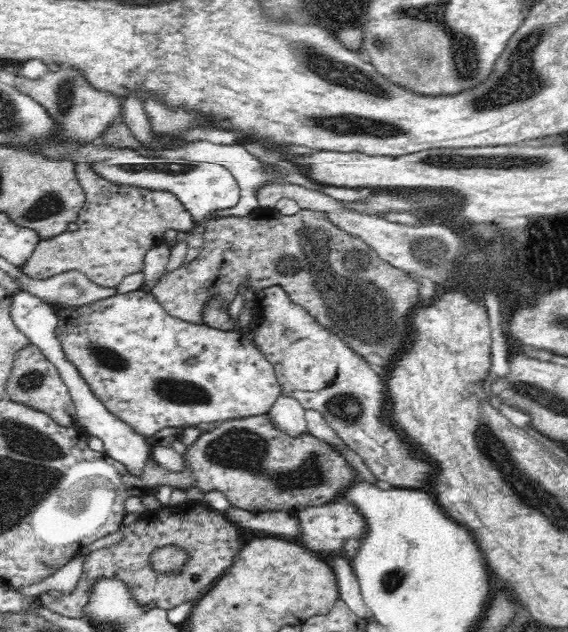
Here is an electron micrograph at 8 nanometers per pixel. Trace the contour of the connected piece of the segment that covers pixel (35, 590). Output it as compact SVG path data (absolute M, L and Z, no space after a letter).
M117 528L117 530L111 532L111 534L105 534L105 536L97 538L95 542L91 542L89 546L85 546L79 556L75 556L71 562L67 562L65 566L61 566L53 576L49 576L49 578L43 580L43 582L37 582L37 584L21 586L19 592L21 592L25 598L31 598L31 596L33 596L33 598L39 598L39 594L41 594L43 590L61 590L61 592L69 594L69 592L75 588L75 584L79 582L79 576L81 576L81 572L83 572L83 558L85 558L89 552L101 550L101 548L107 548L107 546L113 546L113 544L121 542L123 538L125 538L125 534L123 534L121 528Z

